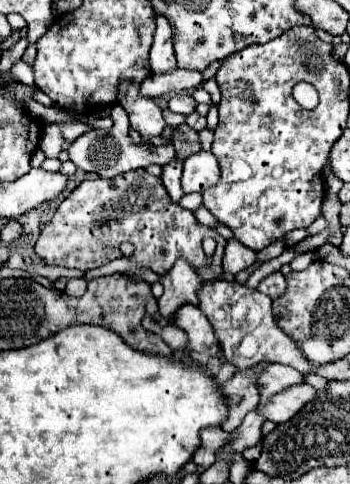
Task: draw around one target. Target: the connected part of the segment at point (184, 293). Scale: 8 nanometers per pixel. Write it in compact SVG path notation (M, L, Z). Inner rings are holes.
M178 258L176 264L160 276L160 284L164 286L164 294L158 300L158 310L168 318L184 304L198 304L198 292L204 280L188 260Z

